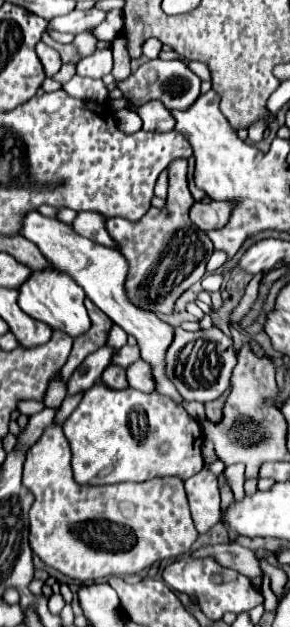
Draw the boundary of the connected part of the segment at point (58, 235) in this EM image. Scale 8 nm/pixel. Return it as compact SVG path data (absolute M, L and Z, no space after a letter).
M29 212L23 220L21 236L31 240L41 254L53 264L55 270L69 274L83 290L85 296L101 308L113 320L117 326L121 326L127 334L133 334L137 338L137 344L141 348L141 358L151 364L153 378L157 382L157 392L163 396L169 396L171 400L177 400L181 404L181 396L177 388L165 378L165 350L169 348L173 340L173 328L165 322L161 322L153 312L133 306L133 302L125 296L125 278L127 278L127 260L121 256L119 250L105 248L101 244L93 244L93 240L85 240L85 236L77 236L73 232L73 224L65 224L57 218L45 218L39 212Z

